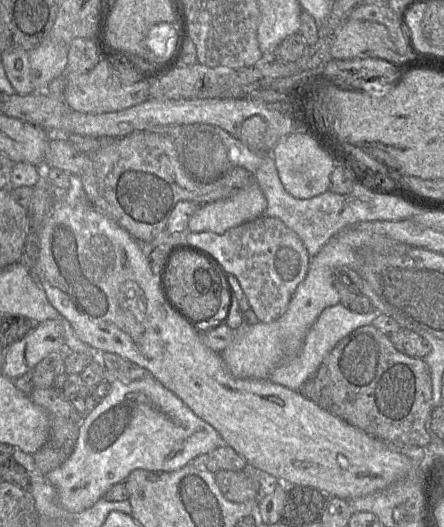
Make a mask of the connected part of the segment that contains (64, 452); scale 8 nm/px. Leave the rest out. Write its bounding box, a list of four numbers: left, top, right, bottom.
[29,388,83,475]

